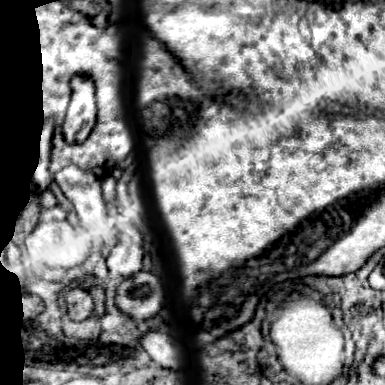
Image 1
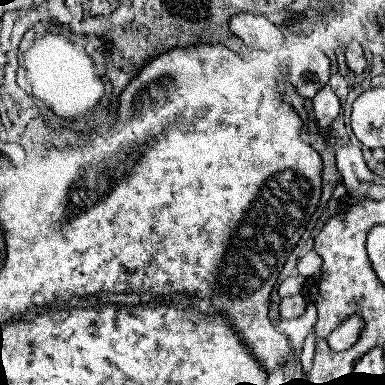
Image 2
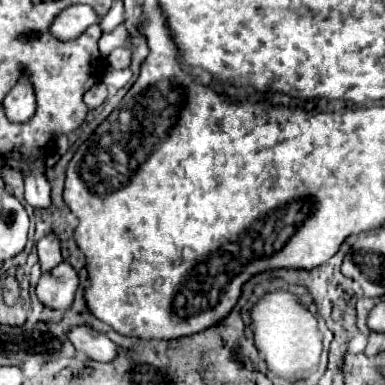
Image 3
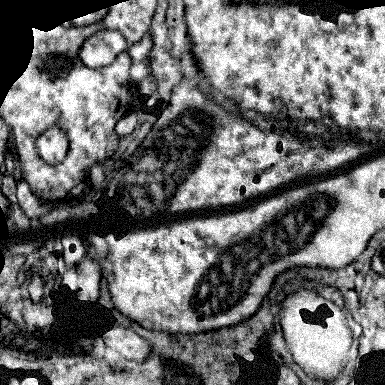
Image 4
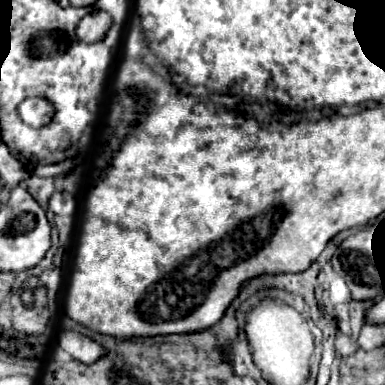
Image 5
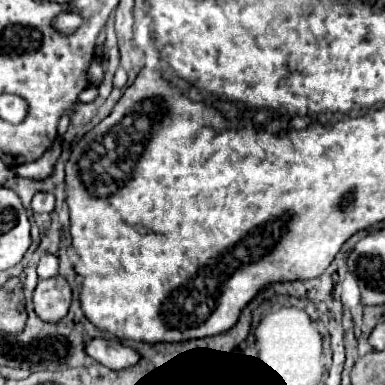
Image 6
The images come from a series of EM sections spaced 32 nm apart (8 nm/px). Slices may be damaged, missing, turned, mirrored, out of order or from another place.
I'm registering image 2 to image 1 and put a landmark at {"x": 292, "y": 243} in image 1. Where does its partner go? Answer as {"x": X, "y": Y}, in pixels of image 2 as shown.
{"x": 117, "y": 165}

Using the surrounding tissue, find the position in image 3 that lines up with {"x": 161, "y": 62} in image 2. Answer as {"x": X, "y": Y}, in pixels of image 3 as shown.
{"x": 186, "y": 327}

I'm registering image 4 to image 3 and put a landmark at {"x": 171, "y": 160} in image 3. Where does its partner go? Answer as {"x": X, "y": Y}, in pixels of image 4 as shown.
{"x": 205, "y": 188}

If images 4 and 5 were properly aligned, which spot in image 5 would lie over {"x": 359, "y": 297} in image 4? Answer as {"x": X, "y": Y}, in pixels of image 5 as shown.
{"x": 319, "y": 301}

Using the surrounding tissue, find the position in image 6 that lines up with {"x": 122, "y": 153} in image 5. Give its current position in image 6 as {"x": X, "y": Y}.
{"x": 148, "y": 158}

